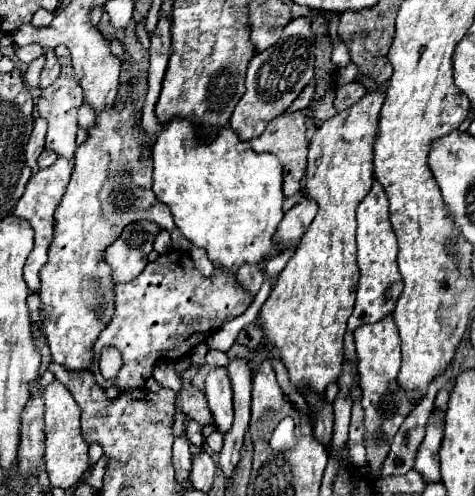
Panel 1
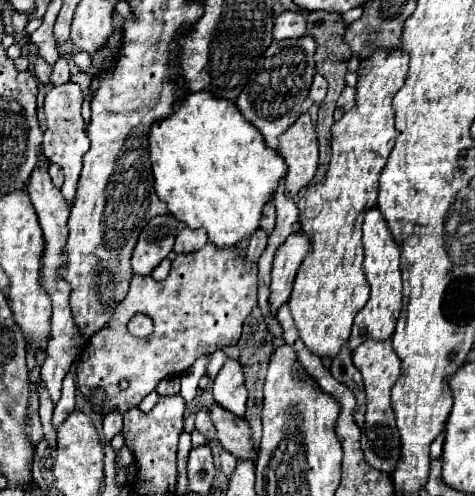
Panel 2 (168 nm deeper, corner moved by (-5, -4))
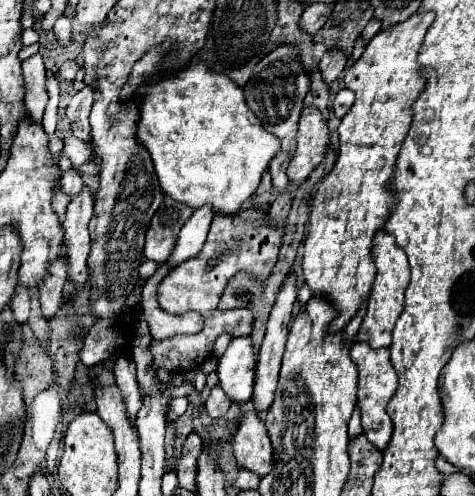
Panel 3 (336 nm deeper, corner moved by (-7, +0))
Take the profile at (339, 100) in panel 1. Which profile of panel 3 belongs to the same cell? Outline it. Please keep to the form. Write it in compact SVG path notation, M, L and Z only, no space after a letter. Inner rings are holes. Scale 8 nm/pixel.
M343 88L343 90L335 96L335 100L333 100L333 112L335 112L335 116L337 116L337 118L343 118L343 116L349 112L349 108L353 106L353 100L355 100L355 94L353 94L351 90Z

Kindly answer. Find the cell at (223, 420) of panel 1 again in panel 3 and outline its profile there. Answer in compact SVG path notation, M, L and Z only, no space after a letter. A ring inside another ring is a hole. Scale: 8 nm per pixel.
M251 336L233 338L229 348L219 360L217 376L221 388L233 402L247 402L253 394L255 380L255 346L251 346Z

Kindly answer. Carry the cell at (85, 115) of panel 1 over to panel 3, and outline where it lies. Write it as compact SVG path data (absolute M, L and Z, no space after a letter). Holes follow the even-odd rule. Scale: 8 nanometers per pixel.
M61 16L53 26L53 34L57 36L61 46L71 44L71 20L67 16Z

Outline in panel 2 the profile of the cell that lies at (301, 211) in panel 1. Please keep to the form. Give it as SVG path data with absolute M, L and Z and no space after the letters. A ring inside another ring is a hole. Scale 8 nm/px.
M297 230L287 236L287 240L277 248L273 270L271 270L271 312L275 314L281 304L289 300L293 278L303 262L303 258L309 254L311 238L309 234Z

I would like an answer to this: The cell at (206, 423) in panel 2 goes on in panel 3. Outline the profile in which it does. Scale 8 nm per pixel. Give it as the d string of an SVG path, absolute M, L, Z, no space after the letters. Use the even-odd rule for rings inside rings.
M215 384L211 394L209 394L209 398L207 398L207 402L205 402L207 414L211 418L219 418L219 416L223 416L229 410L229 406L231 406L231 398L227 398L223 388L219 384Z

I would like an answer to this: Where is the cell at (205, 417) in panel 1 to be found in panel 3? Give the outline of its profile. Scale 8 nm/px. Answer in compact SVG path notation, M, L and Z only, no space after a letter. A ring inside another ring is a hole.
M251 410L245 412L239 430L233 438L233 450L237 464L245 470L251 470L259 476L271 472L273 462L273 446L267 436L265 424L259 420L259 416Z

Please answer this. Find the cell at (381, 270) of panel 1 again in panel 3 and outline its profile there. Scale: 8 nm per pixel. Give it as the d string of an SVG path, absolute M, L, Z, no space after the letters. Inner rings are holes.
M377 232L373 240L375 240L375 248L373 248L375 256L373 258L377 264L377 276L373 282L369 308L367 308L367 314L359 328L357 340L367 342L371 348L377 350L377 348L387 348L391 344L393 326L395 326L399 314L403 312L403 298L405 298L405 290L409 286L409 264L407 264L405 252L397 246L397 242L395 242L395 238L391 238L391 234Z

